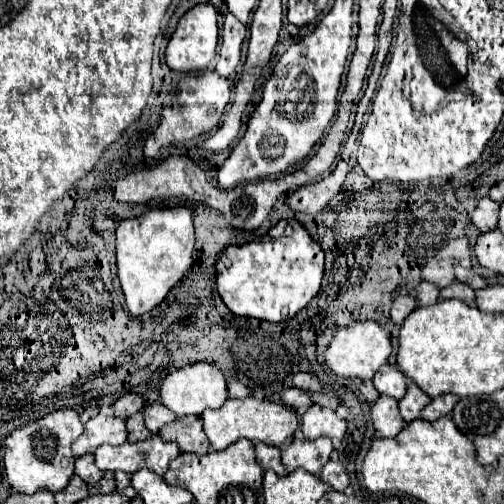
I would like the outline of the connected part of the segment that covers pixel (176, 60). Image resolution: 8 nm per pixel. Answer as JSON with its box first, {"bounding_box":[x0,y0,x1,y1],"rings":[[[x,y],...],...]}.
{"bounding_box":[167,3,217,73],"rings":[[[199,3],[181,17],[181,21],[179,21],[175,33],[171,35],[169,45],[167,45],[167,65],[173,71],[191,73],[191,71],[201,71],[209,65],[209,61],[215,57],[215,47],[217,47],[217,21],[215,21],[215,17],[217,17],[217,11],[209,3]]]}

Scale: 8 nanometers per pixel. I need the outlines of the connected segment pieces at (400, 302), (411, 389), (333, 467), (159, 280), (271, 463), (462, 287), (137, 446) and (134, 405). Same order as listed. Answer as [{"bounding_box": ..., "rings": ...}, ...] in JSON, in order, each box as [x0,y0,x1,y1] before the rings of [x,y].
[{"bounding_box":[391,295,417,325],"rings":[[[399,295],[395,301],[393,301],[393,307],[391,307],[391,321],[395,325],[401,325],[403,319],[409,315],[409,311],[413,311],[417,307],[415,299],[409,297],[409,295]]]},{"bounding_box":[399,383,431,423],"rings":[[[411,383],[407,387],[407,395],[399,401],[399,413],[403,415],[403,421],[409,423],[413,419],[419,419],[421,409],[431,401],[431,397],[427,393],[423,393],[415,383]]]},{"bounding_box":[319,461,349,491],"rings":[[[329,461],[321,469],[319,477],[321,477],[321,481],[325,481],[335,491],[345,491],[347,485],[349,485],[349,475],[347,475],[345,467],[341,463],[337,463],[337,461]]]},{"bounding_box":[117,207,193,315],"rings":[[[171,207],[131,217],[117,227],[117,275],[131,315],[143,315],[159,305],[169,289],[185,275],[193,259],[193,213],[187,207]]]},{"bounding_box":[255,443,289,475],"rings":[[[257,443],[255,445],[255,455],[257,455],[257,463],[261,465],[263,471],[267,469],[273,469],[277,475],[287,475],[289,471],[281,465],[281,453],[277,447],[273,445],[263,445],[263,443]]]},{"bounding_box":[440,281,473,305],"rings":[[[455,281],[455,283],[441,289],[440,299],[459,299],[459,301],[467,301],[469,305],[473,305],[473,289],[465,283]]]},{"bounding_box":[95,435,179,475],"rings":[[[151,435],[139,443],[123,443],[119,447],[103,445],[95,449],[95,465],[101,471],[125,471],[135,473],[137,469],[151,469],[157,475],[165,475],[169,461],[179,455],[177,443],[163,443],[159,435]]]},{"bounding_box":[111,393,143,419],"rings":[[[129,393],[129,395],[123,395],[121,399],[117,399],[111,405],[111,409],[113,409],[115,417],[127,419],[129,415],[133,415],[133,413],[137,413],[137,411],[143,409],[143,399],[139,395],[135,395],[135,393]]]}]

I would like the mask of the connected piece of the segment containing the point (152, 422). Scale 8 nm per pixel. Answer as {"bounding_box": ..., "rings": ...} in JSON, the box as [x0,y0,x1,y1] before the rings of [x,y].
{"bounding_box":[143,401,175,433],"rings":[[[155,401],[143,409],[143,419],[145,419],[145,425],[149,427],[149,431],[157,433],[163,425],[171,423],[175,419],[175,415],[161,401]]]}

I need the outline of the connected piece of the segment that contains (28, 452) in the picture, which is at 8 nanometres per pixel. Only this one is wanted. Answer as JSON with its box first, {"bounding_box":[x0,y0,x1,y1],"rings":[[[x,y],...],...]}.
{"bounding_box":[3,409,83,495],"rings":[[[73,409],[53,411],[45,419],[33,421],[27,427],[9,433],[5,439],[3,465],[11,489],[25,495],[33,495],[37,489],[47,489],[51,493],[61,491],[73,475],[75,457],[71,453],[71,441],[81,433],[83,423]]]}

